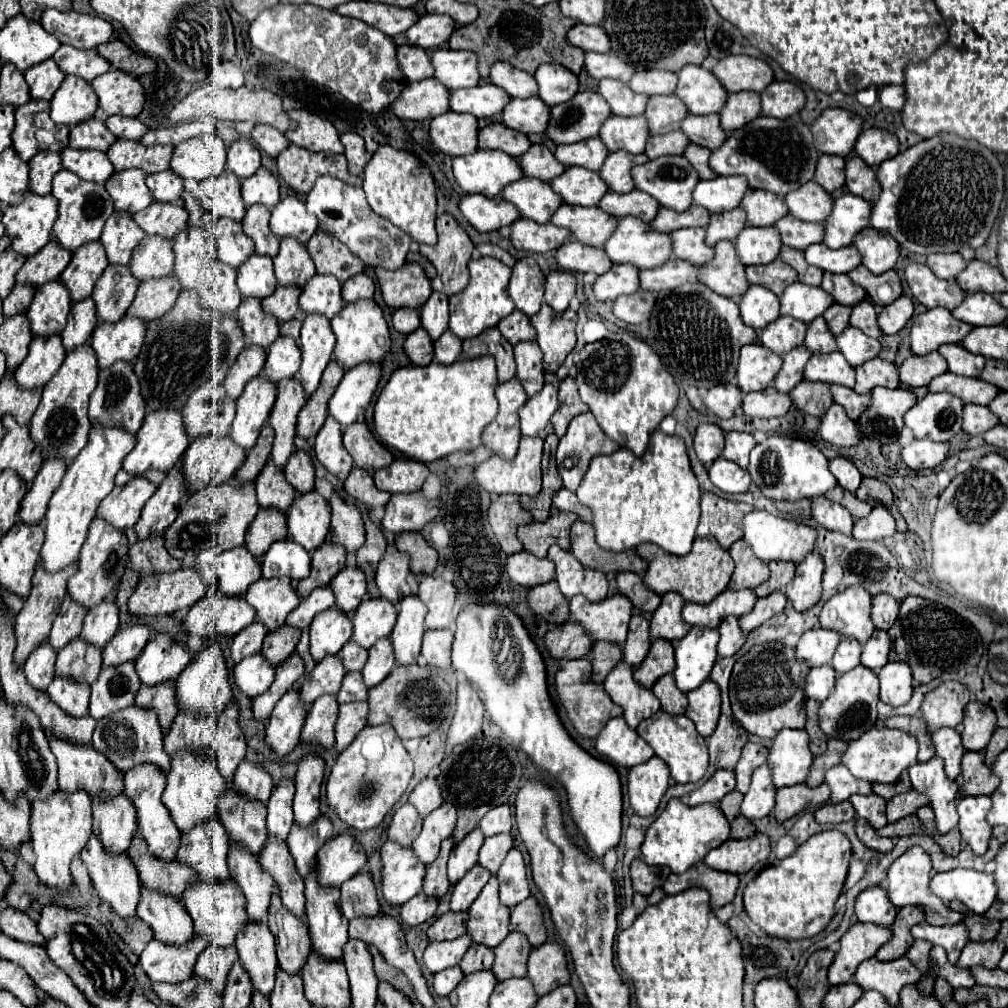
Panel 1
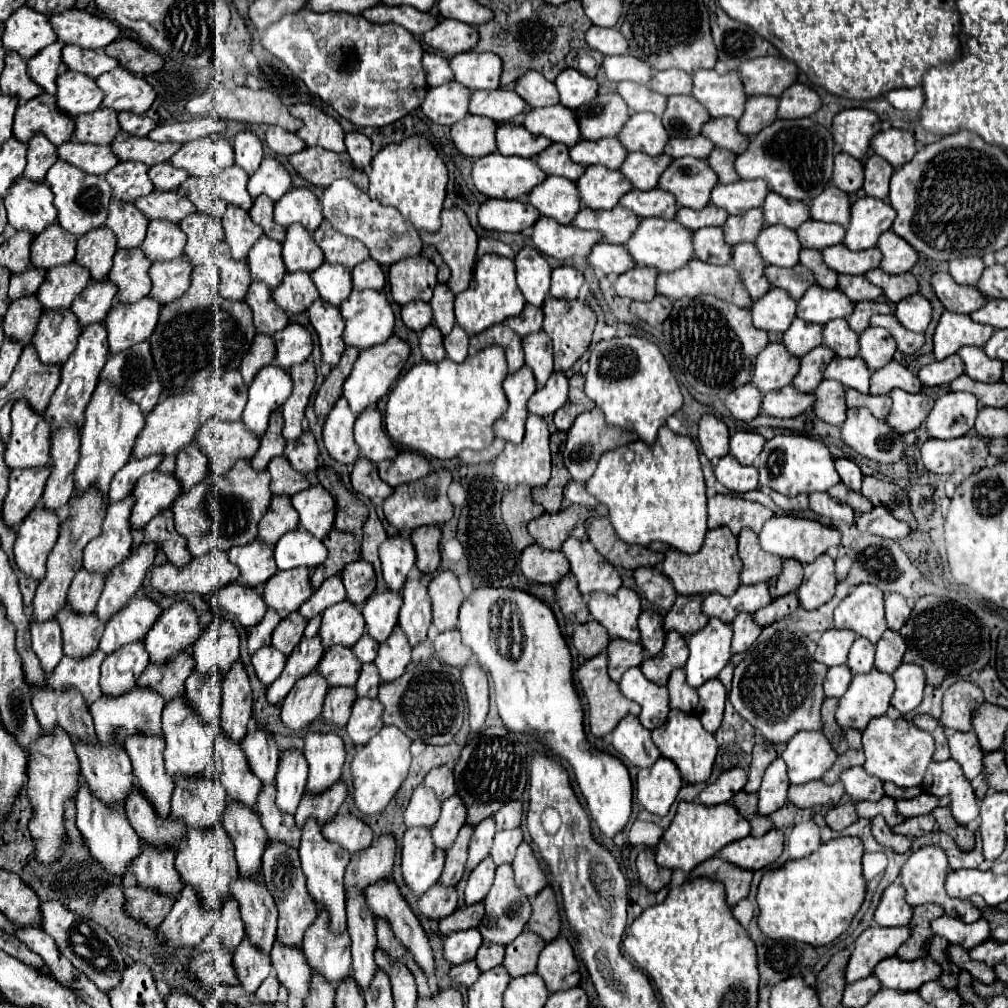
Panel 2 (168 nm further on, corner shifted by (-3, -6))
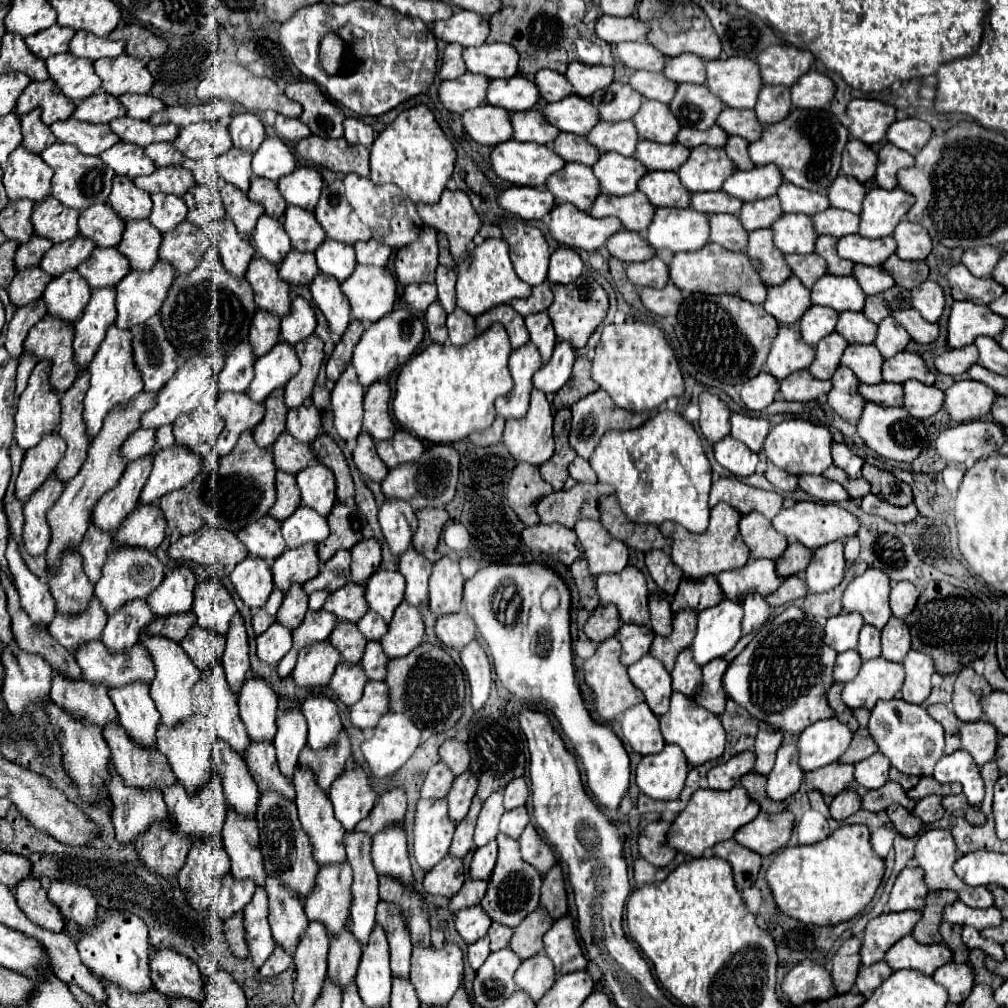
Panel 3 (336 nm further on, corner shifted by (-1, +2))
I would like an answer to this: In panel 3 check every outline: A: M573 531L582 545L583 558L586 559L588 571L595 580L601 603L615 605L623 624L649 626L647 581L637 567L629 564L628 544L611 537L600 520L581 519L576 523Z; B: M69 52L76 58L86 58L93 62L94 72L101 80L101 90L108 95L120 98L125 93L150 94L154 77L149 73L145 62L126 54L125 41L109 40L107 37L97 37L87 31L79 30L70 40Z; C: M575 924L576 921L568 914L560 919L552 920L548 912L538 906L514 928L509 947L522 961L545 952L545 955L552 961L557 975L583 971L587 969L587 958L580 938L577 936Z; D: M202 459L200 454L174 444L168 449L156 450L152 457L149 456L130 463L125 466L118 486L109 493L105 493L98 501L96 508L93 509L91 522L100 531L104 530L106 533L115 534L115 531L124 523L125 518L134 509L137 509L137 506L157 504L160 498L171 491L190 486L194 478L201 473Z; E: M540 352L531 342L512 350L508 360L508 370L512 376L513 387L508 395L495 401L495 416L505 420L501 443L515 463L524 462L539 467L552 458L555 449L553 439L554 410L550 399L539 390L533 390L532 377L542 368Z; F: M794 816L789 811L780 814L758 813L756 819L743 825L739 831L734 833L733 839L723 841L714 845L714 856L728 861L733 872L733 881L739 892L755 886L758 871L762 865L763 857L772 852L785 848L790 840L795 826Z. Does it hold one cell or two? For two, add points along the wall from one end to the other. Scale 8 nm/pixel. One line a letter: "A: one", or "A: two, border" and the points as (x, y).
A: two, border (628, 563), (620, 572), (603, 573), (594, 579)
B: two, border (125, 52), (114, 58), (101, 57), (92, 61)
C: two, border (553, 920), (542, 937), (543, 951)
D: two, border (152, 457), (149, 474), (139, 493), (139, 504)
E: two, border (533, 390), (530, 393), (528, 408), (524, 415), (518, 419), (505, 420)
F: two, border (733, 840), (753, 850), (762, 858)

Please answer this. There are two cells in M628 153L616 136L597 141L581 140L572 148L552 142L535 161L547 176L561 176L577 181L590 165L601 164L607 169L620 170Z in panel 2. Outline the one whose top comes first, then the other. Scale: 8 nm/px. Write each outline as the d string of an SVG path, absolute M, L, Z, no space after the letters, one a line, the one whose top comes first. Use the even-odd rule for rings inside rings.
M618 136L591 141L581 140L570 148L571 161L584 166L601 164L607 169L620 170L628 155Z
M552 142L535 158L547 176L561 176L577 181L586 172L587 166L571 161L570 148L562 143Z

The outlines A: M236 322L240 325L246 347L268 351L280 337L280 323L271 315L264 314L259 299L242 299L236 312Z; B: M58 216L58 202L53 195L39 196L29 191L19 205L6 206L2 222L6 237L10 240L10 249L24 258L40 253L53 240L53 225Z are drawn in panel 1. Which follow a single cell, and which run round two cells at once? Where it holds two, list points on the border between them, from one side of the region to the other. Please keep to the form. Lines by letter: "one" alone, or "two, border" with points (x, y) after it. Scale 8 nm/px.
A: one
B: one

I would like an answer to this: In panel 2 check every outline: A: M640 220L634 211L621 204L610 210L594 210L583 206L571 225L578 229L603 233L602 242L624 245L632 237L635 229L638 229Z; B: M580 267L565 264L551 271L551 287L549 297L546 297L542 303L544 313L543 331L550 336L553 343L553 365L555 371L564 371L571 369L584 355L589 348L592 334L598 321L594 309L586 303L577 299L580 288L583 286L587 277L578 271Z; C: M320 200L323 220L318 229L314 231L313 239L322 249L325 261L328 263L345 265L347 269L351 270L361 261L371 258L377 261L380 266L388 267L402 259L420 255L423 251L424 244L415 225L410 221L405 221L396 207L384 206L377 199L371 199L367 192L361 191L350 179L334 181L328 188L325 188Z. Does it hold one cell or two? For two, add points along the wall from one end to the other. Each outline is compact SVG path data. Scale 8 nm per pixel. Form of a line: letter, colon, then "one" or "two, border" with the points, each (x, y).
A: one
B: two, border (549, 296), (567, 299), (576, 298)
C: two, border (323, 219), (325, 218), (341, 232), (357, 238), (368, 249), (370, 257)

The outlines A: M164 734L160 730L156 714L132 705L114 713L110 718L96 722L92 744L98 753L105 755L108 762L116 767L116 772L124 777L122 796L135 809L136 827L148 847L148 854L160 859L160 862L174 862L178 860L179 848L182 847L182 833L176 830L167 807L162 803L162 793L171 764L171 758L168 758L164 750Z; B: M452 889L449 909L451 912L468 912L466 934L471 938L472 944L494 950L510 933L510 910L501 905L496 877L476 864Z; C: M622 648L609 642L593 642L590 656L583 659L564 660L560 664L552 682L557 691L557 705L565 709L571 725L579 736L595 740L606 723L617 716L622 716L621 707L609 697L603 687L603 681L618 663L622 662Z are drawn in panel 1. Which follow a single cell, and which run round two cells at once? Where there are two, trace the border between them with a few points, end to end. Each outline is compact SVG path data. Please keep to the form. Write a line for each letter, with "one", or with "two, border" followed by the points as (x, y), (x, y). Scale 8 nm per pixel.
A: two, border (165, 776), (153, 765), (144, 764), (135, 766), (124, 777)
B: two, border (492, 875), (468, 907), (468, 911)
C: two, border (589, 657), (591, 666), (590, 677), (593, 681), (602, 684)

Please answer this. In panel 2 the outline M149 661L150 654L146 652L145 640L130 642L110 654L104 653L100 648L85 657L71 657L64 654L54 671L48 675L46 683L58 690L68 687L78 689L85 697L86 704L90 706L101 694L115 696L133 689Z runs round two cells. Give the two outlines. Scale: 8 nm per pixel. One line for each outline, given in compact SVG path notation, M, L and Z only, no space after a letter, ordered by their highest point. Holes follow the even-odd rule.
M145 640L130 642L107 654L99 679L102 694L115 696L133 689L149 661Z
M100 648L85 657L64 654L54 671L48 675L46 683L58 690L68 687L78 689L85 697L86 704L90 706L102 694L99 679L102 662L106 657L107 654Z

